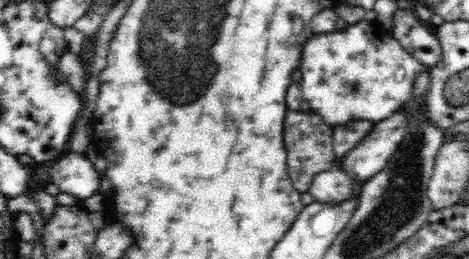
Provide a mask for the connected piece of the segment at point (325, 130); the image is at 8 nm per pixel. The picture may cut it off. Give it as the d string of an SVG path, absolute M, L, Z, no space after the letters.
M287 110L284 119L284 143L287 151L288 173L299 192L307 191L310 180L321 171L332 170L338 159L333 150L333 128L313 112Z

